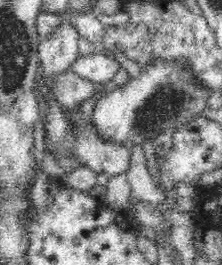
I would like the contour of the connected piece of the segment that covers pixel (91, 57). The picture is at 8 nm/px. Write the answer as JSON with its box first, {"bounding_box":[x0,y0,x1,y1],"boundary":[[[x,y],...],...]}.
{"bounding_box":[70,51,120,84],"boundary":[[[104,51],[87,55],[79,55],[79,57],[70,65],[79,77],[88,79],[95,83],[106,84],[113,79],[120,65],[115,57],[107,55]]]}

